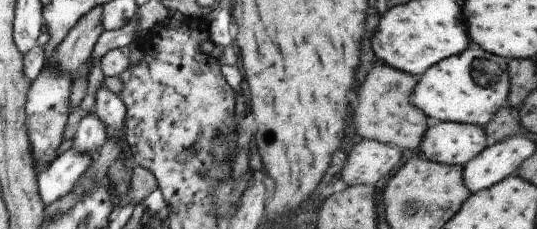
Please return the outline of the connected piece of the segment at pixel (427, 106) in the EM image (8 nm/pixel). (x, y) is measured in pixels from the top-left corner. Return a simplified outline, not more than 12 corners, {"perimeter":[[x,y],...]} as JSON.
{"perimeter":[[473,42],[432,65],[412,104],[484,127],[507,103],[508,61]]}

